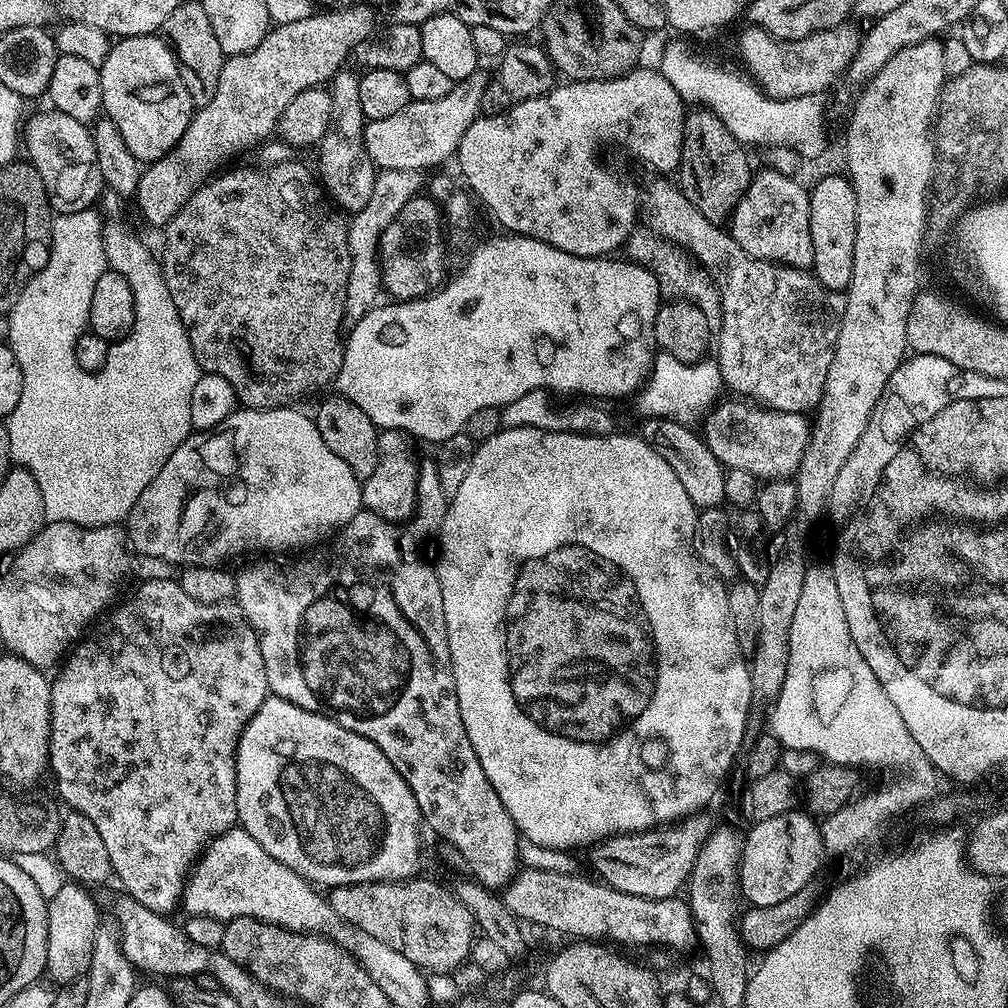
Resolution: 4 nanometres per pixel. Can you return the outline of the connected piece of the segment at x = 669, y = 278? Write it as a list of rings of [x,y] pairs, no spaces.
[[[633,230],[628,235],[628,242],[624,245],[622,252],[631,263],[642,266],[650,270],[650,274],[654,274],[660,287],[661,297],[668,300],[685,300],[698,306],[698,310],[706,314],[706,322],[712,333],[719,333],[724,321],[720,291],[716,288],[716,283],[710,278],[708,271],[698,261],[693,260],[684,249],[668,240],[663,240],[661,236],[656,236],[650,231]]]

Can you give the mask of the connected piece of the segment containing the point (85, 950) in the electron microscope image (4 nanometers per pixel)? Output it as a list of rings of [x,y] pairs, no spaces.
[[[66,882],[58,894],[48,901],[48,933],[46,934],[46,958],[48,959],[47,975],[53,976],[57,985],[69,984],[71,980],[79,980],[85,975],[90,966],[90,958],[94,954],[94,942],[97,932],[101,931],[100,912],[96,909],[96,904],[92,901],[92,896],[87,887],[75,882]]]

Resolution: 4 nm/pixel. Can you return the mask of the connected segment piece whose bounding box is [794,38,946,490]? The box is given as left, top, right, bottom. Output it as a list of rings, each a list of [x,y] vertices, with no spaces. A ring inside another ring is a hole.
[[[933,38],[931,40],[924,40],[920,44],[911,44],[902,50],[898,50],[898,54],[894,54],[890,58],[890,62],[886,62],[886,66],[882,66],[882,70],[878,70],[878,74],[863,85],[864,93],[857,98],[856,105],[852,108],[852,117],[848,120],[848,137],[844,140],[844,156],[848,159],[848,169],[846,169],[846,172],[851,179],[852,190],[856,199],[854,270],[846,289],[848,301],[844,304],[844,317],[839,317],[838,320],[834,358],[830,362],[830,370],[826,374],[824,393],[814,412],[816,421],[812,424],[812,437],[809,438],[804,452],[801,451],[799,453],[800,467],[796,469],[794,477],[795,484],[828,484],[828,488],[834,490],[834,482],[838,482],[838,470],[842,470],[842,466],[846,464],[846,458],[850,456],[854,450],[854,446],[858,444],[858,438],[862,438],[862,430],[866,430],[866,426],[870,422],[870,414],[874,410],[878,398],[882,398],[882,394],[888,385],[888,379],[894,374],[897,366],[905,359],[906,349],[908,348],[906,318],[910,312],[912,298],[917,295],[917,291],[913,287],[913,271],[918,270],[922,265],[921,248],[923,246],[925,211],[922,208],[922,203],[920,203],[920,196],[923,196],[924,180],[927,179],[928,159],[930,158],[930,154],[927,153],[927,144],[924,144],[924,137],[929,128],[932,127],[936,116],[936,103],[939,101],[939,94],[943,88],[945,79],[943,46],[941,41]]]

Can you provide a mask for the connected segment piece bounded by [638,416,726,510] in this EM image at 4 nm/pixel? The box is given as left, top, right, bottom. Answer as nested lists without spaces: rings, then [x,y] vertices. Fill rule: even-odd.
[[[653,416],[643,421],[644,429],[638,432],[640,439],[646,441],[651,448],[662,458],[666,458],[670,470],[682,482],[686,494],[690,494],[690,502],[697,510],[707,508],[719,508],[725,503],[726,494],[725,467],[718,458],[708,449],[708,443],[701,435],[691,427],[680,424],[678,421],[670,421],[661,416]]]

